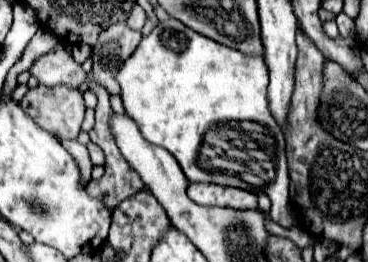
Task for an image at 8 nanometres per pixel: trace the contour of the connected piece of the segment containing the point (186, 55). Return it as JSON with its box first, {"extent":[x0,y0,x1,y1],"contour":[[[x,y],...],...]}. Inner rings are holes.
{"extent":[116,18,292,228],"contour":[[[168,18],[142,38],[136,52],[120,66],[116,82],[122,88],[120,98],[124,102],[126,114],[134,118],[136,124],[140,124],[142,136],[148,142],[166,148],[178,160],[190,182],[214,182],[246,188],[252,192],[264,192],[272,200],[270,214],[274,222],[280,222],[284,228],[292,228],[288,202],[290,178],[284,158],[276,162],[276,180],[256,190],[238,176],[224,176],[224,172],[208,172],[198,166],[200,140],[204,132],[218,122],[252,120],[264,124],[270,128],[276,144],[280,148],[284,146],[284,134],[276,126],[272,114],[268,114],[268,70],[260,56],[246,56],[190,30],[174,18]],[[180,32],[184,34],[184,40],[180,38]]]}

